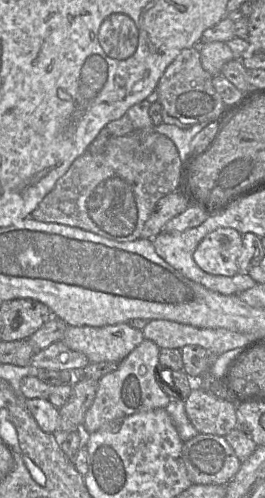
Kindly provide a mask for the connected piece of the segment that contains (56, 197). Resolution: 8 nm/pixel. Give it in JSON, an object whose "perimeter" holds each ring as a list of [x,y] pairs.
{"perimeter":[[[153,129],[146,133],[130,133],[111,138],[102,153],[92,154],[87,150],[76,158],[30,217],[40,222],[77,227],[117,242],[137,240],[141,237],[144,225],[156,203],[163,196],[176,191],[181,164],[173,141]]]}

